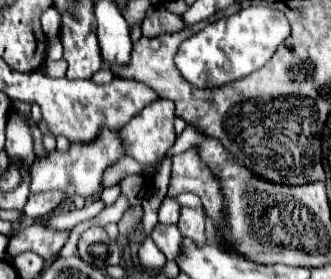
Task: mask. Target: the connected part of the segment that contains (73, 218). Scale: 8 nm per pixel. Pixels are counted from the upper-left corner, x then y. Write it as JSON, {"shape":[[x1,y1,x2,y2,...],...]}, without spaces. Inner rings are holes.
{"shape":[[95,200,89,208,83,208,83,210,71,210,67,214,59,214,59,216,49,216,49,218,43,218,39,220,45,228,51,228,51,230,71,230,75,224,87,220,87,218,93,218,97,216,101,210,105,208,103,200]]}

